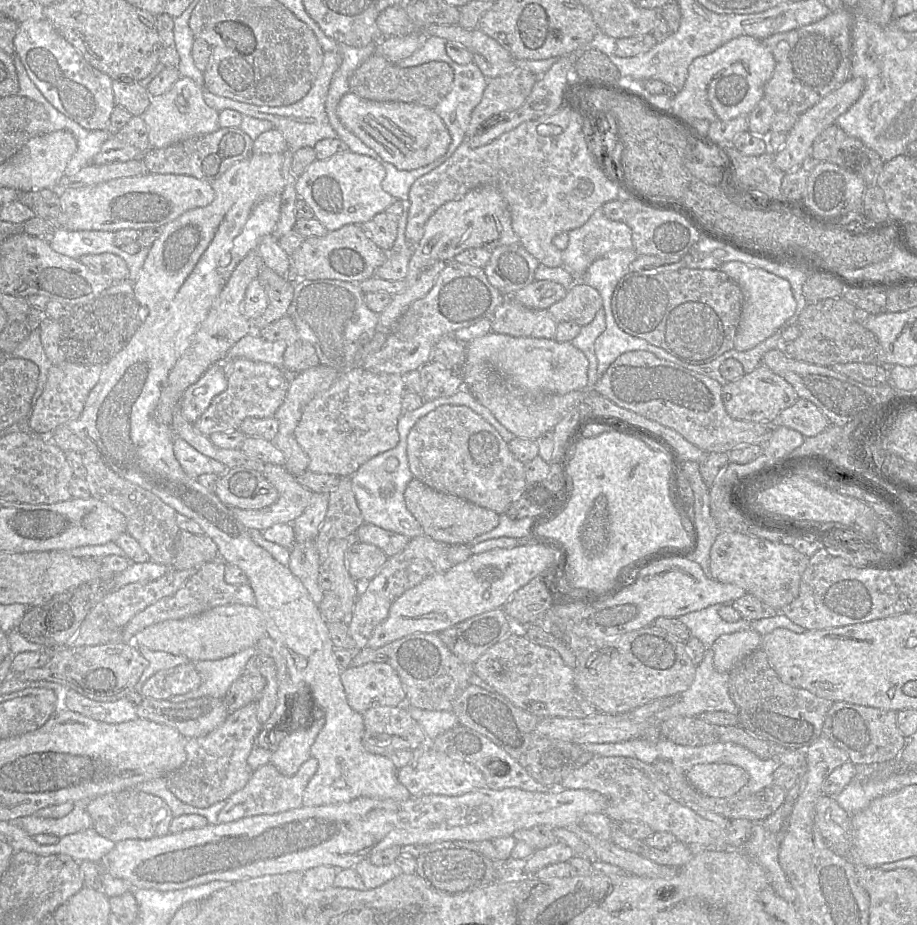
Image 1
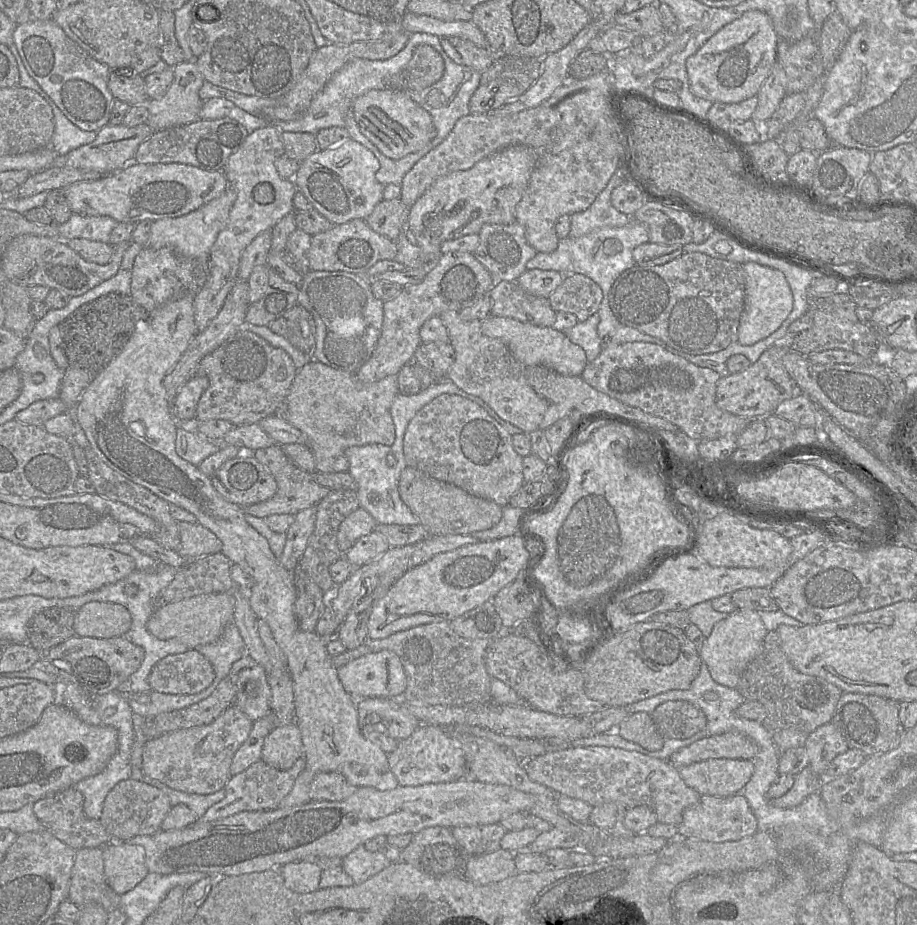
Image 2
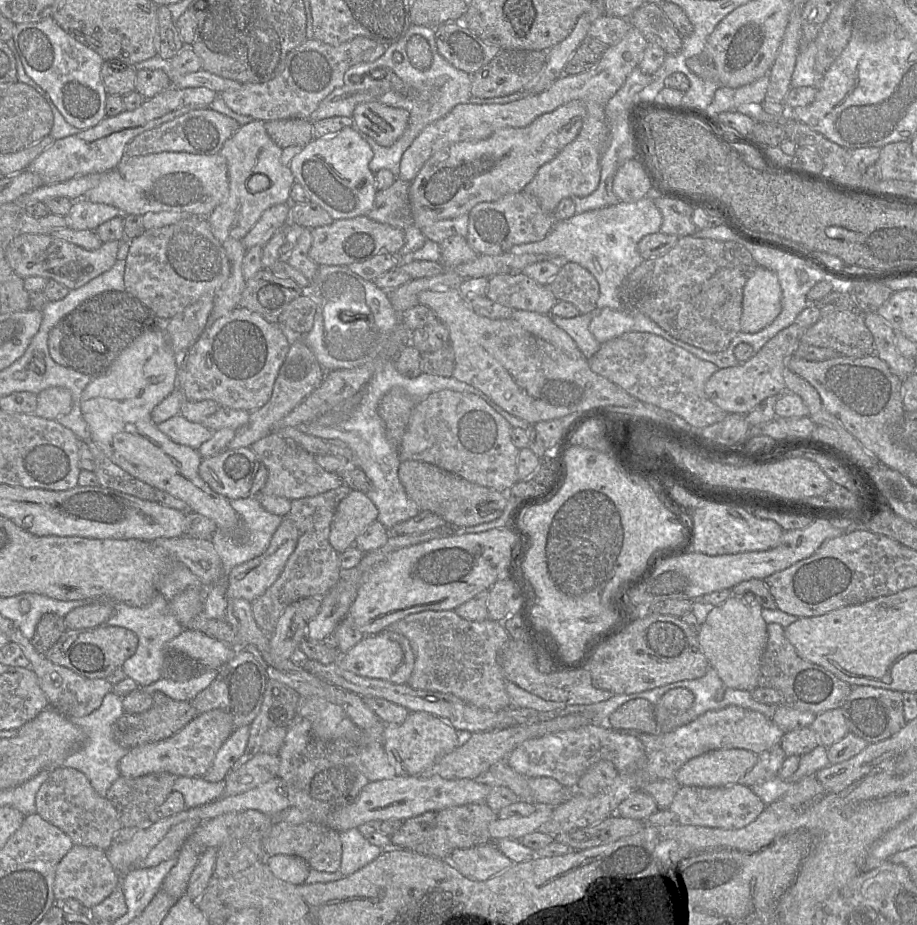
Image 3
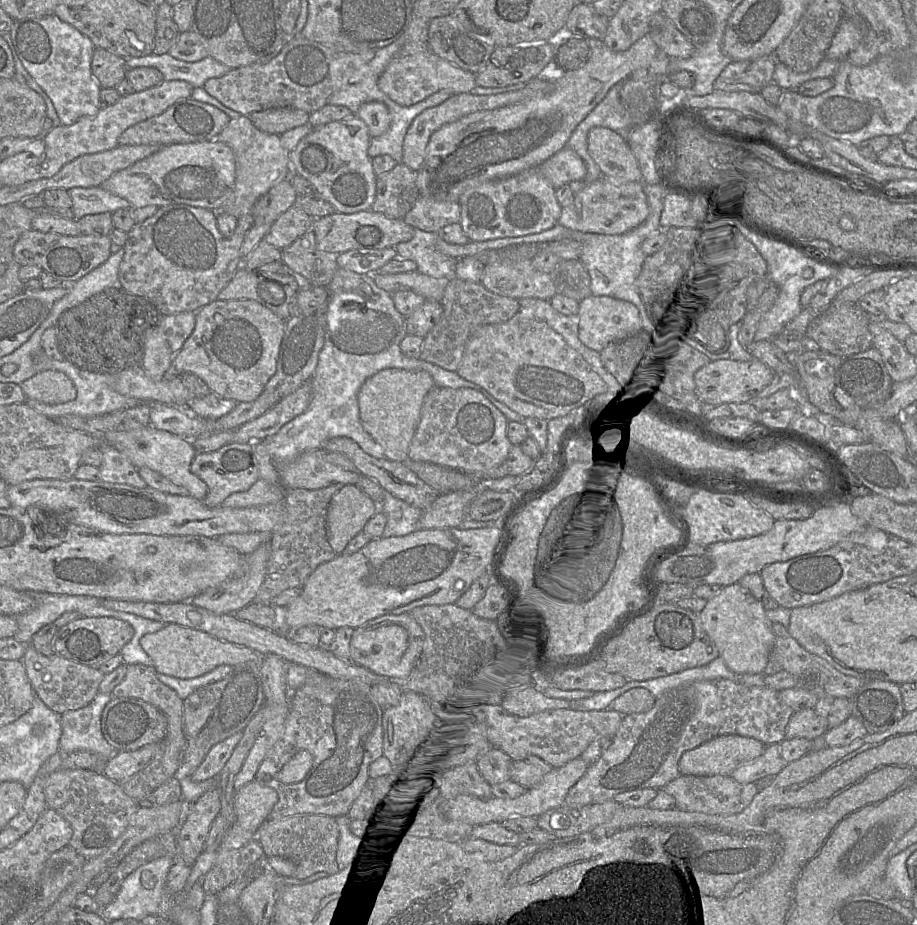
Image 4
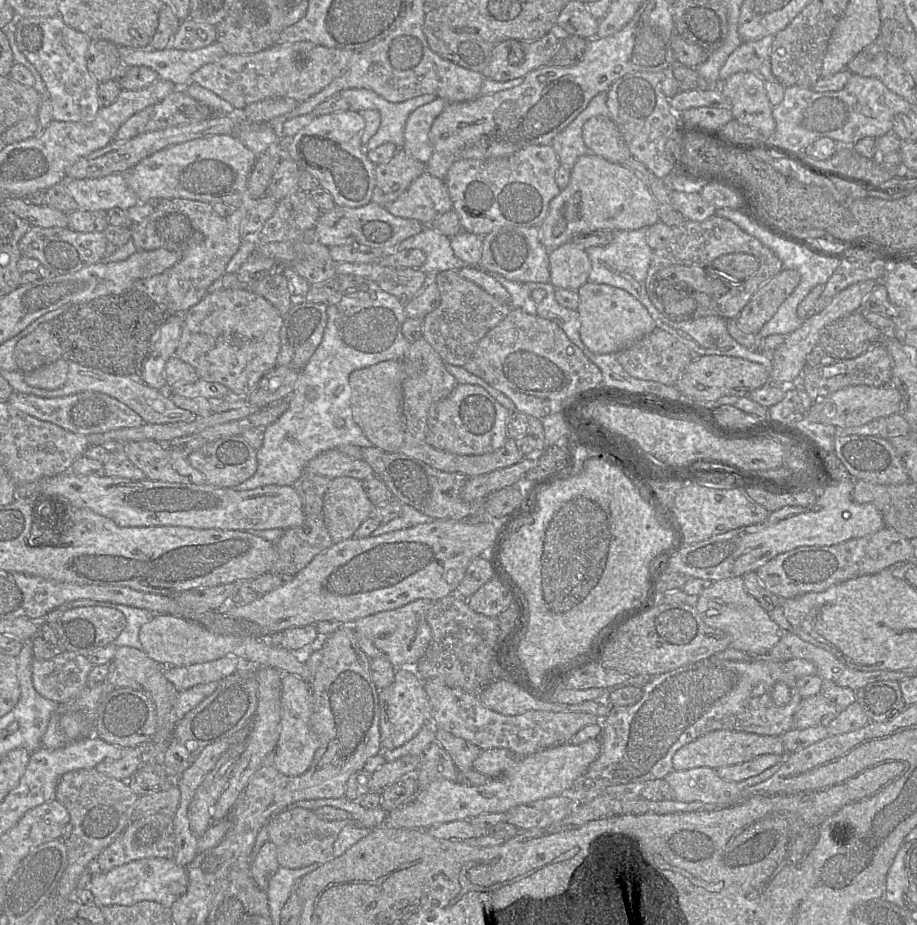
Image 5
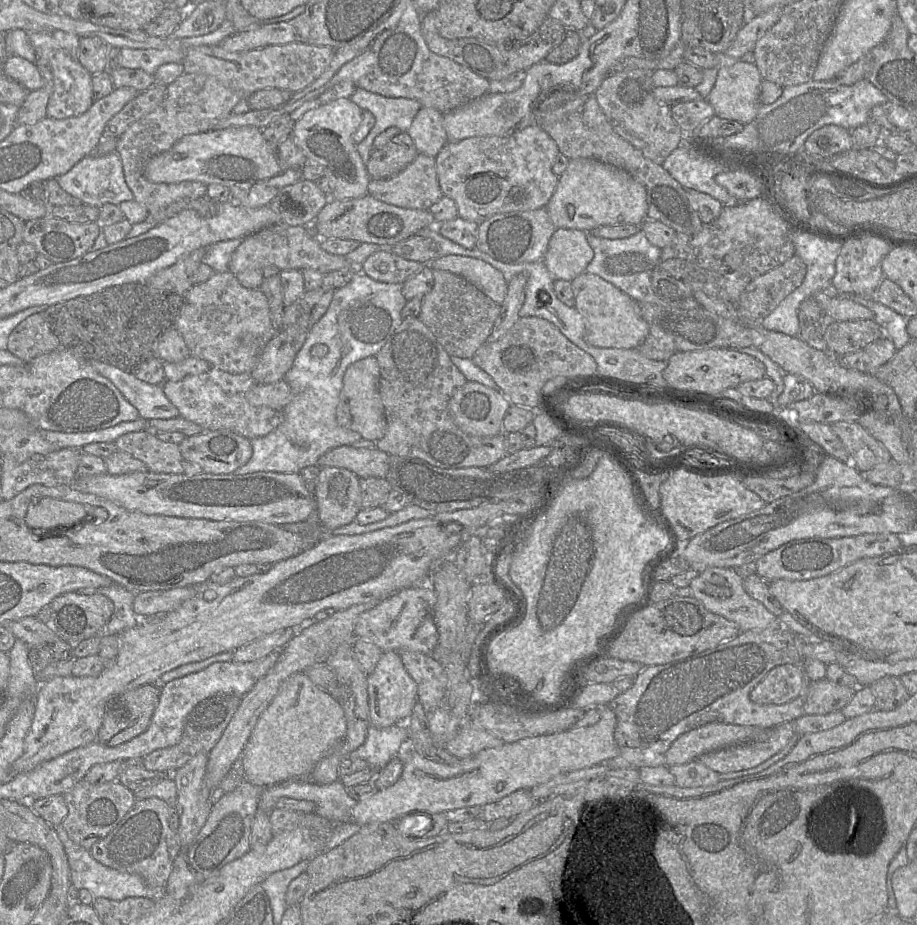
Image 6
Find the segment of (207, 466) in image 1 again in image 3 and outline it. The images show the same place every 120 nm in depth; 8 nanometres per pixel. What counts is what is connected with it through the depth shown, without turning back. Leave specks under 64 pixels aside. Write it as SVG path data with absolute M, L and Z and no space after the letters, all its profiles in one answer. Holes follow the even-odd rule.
M178 414L158 424L158 429L177 444L198 450L213 432L202 423L194 423Z

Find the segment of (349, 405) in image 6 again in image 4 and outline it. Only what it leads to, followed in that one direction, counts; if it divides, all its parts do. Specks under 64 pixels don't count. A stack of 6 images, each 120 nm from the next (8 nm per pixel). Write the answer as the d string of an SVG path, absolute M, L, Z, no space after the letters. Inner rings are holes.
M387 368L367 378L358 393L359 417L364 430L378 443L386 458L405 462L416 431L423 401L435 387L426 371Z

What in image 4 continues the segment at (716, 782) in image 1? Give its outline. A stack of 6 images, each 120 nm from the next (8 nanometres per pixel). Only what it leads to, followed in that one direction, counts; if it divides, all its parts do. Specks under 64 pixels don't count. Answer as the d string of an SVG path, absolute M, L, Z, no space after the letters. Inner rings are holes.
M722 735L685 752L679 761L682 776L713 776L731 774L739 766L762 755L766 745L745 736Z

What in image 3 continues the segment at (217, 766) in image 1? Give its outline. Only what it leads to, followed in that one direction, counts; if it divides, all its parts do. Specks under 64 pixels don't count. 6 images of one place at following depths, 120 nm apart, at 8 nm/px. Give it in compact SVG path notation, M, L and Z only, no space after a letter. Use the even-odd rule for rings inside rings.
M222 710L199 714L171 737L136 748L119 761L121 777L138 778L153 773L167 772L177 777L203 777L213 763L216 753L235 730L232 717Z

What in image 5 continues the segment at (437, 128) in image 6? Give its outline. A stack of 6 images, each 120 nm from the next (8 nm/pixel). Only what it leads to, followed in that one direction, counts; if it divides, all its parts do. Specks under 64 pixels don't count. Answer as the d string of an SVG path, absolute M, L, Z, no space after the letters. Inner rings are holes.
M436 98L414 110L407 119L403 148L425 165L432 156L432 146L429 139L430 129L434 120L447 105L446 100Z

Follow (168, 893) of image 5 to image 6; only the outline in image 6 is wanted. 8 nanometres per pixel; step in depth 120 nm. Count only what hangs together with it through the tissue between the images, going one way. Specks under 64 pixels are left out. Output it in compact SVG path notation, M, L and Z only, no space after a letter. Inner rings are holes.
M62 826L57 827L56 831L67 855L70 881L75 888L88 889L94 898L102 897L115 901L131 897L146 897L152 900L159 900L166 895L166 886L150 887L139 875L121 872L102 865L91 856L89 850L72 841Z

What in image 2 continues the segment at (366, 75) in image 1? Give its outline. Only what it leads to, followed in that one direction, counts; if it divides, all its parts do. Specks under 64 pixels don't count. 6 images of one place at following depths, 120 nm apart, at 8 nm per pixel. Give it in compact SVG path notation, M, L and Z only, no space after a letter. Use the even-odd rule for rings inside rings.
M418 45L408 65L388 79L388 89L402 92L418 92L437 81L445 71L444 60L430 45Z

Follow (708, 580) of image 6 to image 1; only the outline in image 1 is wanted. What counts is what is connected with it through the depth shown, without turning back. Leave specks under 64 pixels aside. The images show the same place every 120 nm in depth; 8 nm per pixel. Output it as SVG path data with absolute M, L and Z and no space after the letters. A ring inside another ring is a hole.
M738 631L732 634L724 634L713 643L713 665L717 672L725 673L742 659L761 647L762 636L754 631Z

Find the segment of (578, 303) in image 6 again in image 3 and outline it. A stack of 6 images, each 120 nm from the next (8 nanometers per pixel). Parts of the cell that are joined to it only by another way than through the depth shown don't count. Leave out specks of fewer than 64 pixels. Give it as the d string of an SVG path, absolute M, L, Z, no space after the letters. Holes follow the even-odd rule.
M602 308L591 319L589 329L596 340L603 344L624 333L633 331L634 318L631 314L611 308Z

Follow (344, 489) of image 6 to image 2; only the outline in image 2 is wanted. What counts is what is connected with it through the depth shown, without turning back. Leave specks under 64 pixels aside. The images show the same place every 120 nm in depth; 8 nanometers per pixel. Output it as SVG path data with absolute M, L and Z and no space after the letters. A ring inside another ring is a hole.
M362 507L352 512L338 529L337 544L340 551L345 554L359 538L372 532L376 525L375 519Z

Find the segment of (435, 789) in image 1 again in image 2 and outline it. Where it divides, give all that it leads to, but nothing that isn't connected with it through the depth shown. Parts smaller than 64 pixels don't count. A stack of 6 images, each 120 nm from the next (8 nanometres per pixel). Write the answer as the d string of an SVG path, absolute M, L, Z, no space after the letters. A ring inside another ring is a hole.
M420 723L413 734L398 742L396 750L387 754L391 771L402 786L453 782L467 777L463 750L455 743L447 728Z

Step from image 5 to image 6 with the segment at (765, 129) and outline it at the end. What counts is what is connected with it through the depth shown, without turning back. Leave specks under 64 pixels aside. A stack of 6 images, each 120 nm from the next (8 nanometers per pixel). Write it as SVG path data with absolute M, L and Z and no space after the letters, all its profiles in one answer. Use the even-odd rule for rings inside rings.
M743 60L724 61L719 66L715 85L706 100L712 105L715 115L736 120L744 125L750 123L762 105L759 99L762 82L760 72L753 62Z

